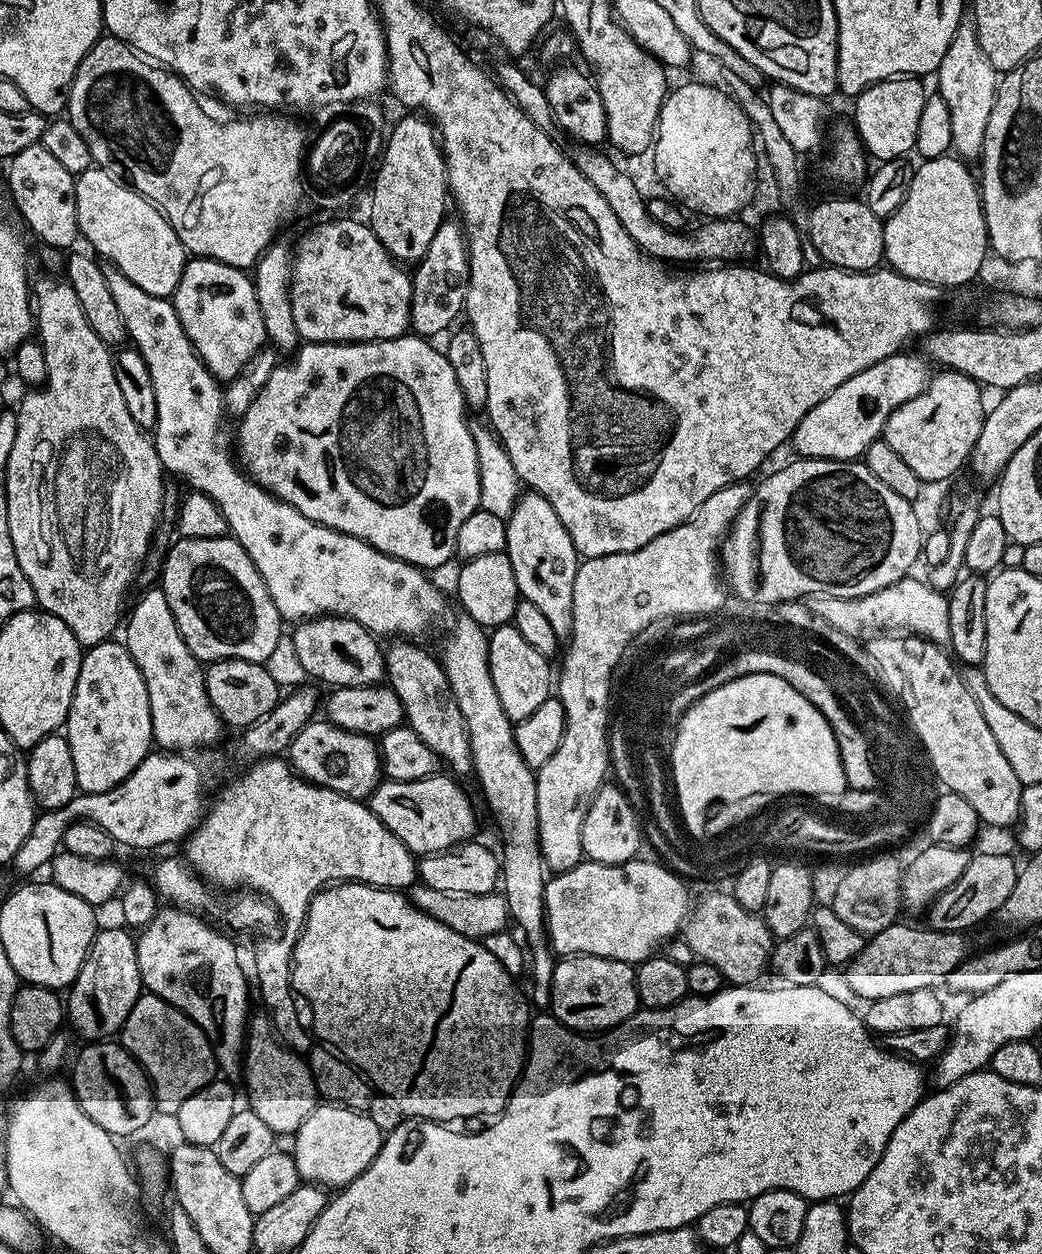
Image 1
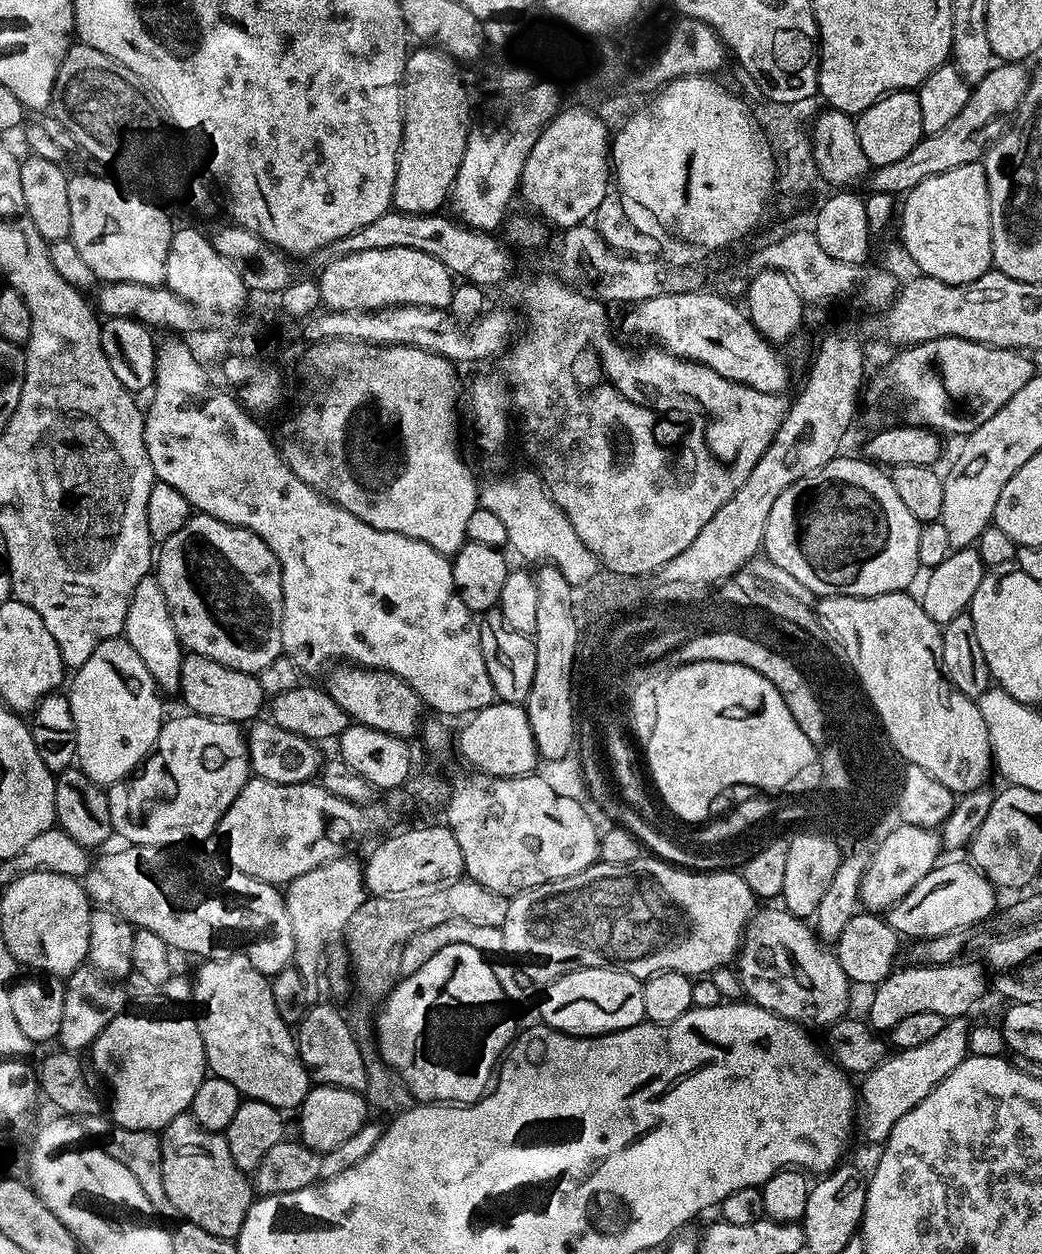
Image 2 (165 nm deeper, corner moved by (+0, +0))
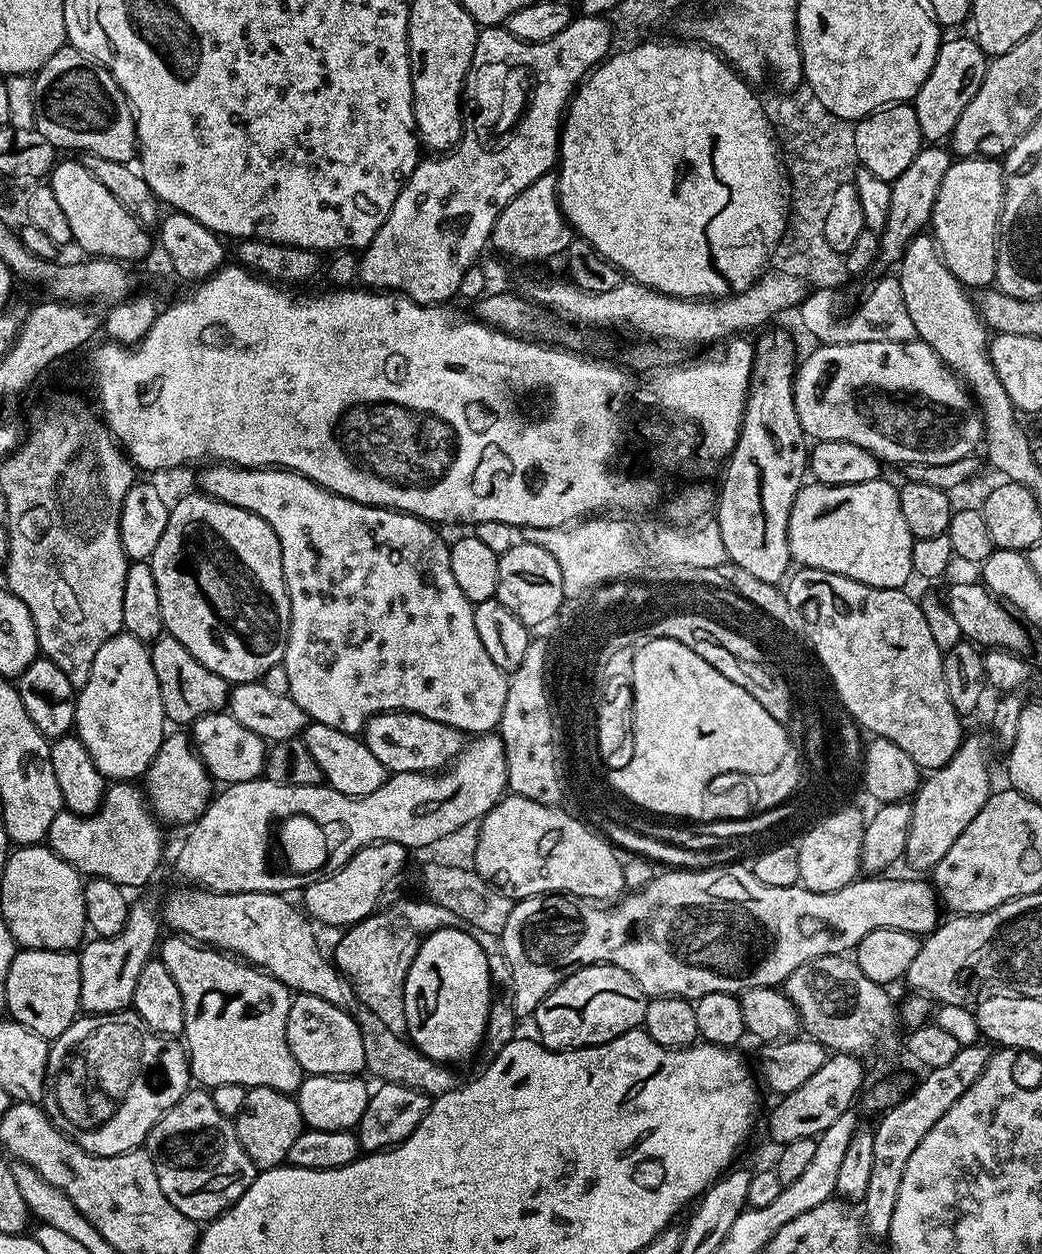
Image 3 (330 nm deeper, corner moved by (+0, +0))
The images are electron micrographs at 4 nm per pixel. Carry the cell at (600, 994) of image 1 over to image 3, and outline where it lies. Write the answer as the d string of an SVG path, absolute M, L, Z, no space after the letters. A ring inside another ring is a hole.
M600 970L596 976L596 980L580 980L575 981L576 988L580 992L584 992L575 1000L574 997L568 996L565 1000L556 1000L555 995L546 997L534 1013L534 1021L536 1020L536 1028L538 1039L546 1048L553 1050L563 1050L565 1048L589 1048L591 1044L605 1044L614 1038L618 1038L618 1034L626 1034L632 1028L638 1028L643 1025L644 1015L646 1014L646 1006L649 997L644 995L644 991L638 986L638 982L630 974L622 971L615 973L616 977L607 976L607 971Z

